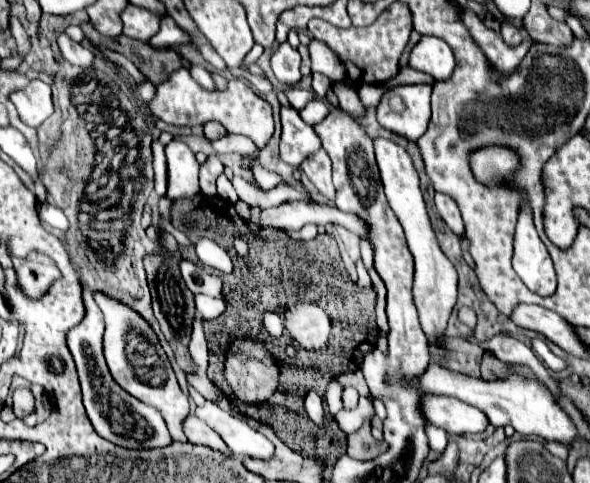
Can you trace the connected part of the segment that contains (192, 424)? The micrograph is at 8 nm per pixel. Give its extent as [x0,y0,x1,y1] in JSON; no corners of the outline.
[184,413,228,453]

